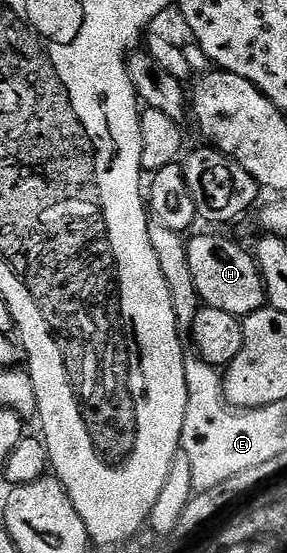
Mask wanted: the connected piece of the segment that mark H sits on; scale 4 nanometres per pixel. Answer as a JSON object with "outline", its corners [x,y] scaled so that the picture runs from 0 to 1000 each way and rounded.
{"outline":[[[676,421],[655,432],[659,483],[666,485],[666,506],[679,506],[686,537],[711,552],[735,557],[763,557],[794,568],[850,571],[882,568],[927,552],[923,508],[909,503],[909,485],[895,479],[895,468],[878,458],[868,459],[840,445],[822,445],[798,430],[753,430],[742,423]]]}

